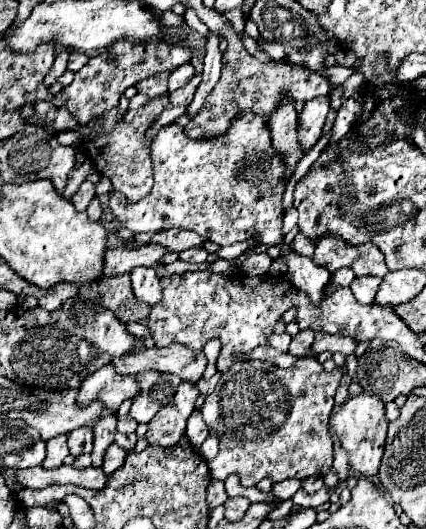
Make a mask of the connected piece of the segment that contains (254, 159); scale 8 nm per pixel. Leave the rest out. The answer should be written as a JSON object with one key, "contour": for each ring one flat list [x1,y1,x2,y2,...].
{"contour":[[241,113,235,121,231,121,227,133,211,139,191,139,183,133,183,127,179,127,177,123,167,125,159,131,159,135,151,143,151,159,155,167,155,185,151,193,143,197,143,201,137,201,135,205,127,205,127,201,123,201,123,195,111,193,109,197,109,209,121,221,123,227,135,233,143,233,143,231,153,233,171,227,189,229,195,231,201,239,213,241,219,247,233,245,237,241,247,241,247,239,255,239,255,243,263,243,263,245,279,245,283,259,289,265,287,279,299,291,305,291,315,305,321,303,321,291,331,279,331,273,321,265,313,265,309,257,295,253,291,245,283,243,285,235,283,235,281,217,285,215,285,209,283,209,281,195,287,189,287,185,283,185,283,159,279,157,279,153,275,153,275,147,271,145,271,131,263,115]]}

